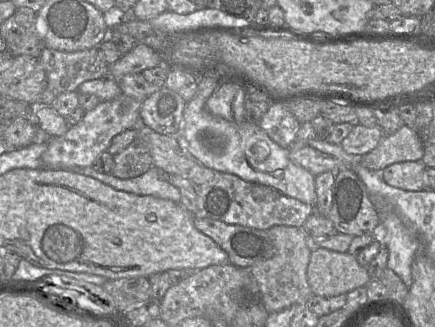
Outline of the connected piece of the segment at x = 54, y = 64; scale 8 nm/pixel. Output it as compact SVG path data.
M99 46L75 52L63 52L44 47L37 59L47 77L47 86L38 100L38 106L51 106L58 95L77 91L83 82L109 76L108 64Z

